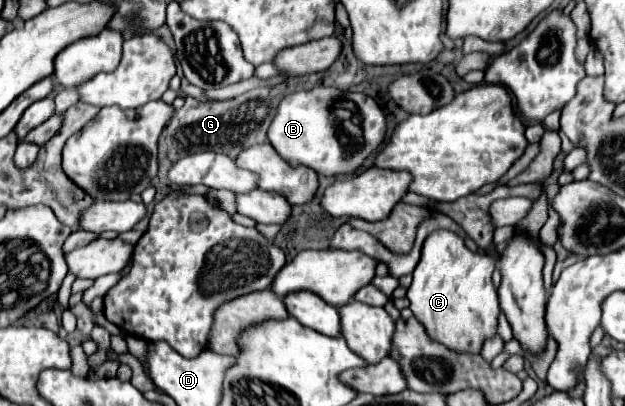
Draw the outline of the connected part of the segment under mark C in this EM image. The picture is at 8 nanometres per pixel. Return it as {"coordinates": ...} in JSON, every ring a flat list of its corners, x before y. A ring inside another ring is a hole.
{"coordinates":[[437,230,425,240,407,298,411,312,431,340,461,354,479,354,483,342,497,334,501,308,497,288,491,282,493,270,495,260,489,254,471,252,463,240,449,230]]}

